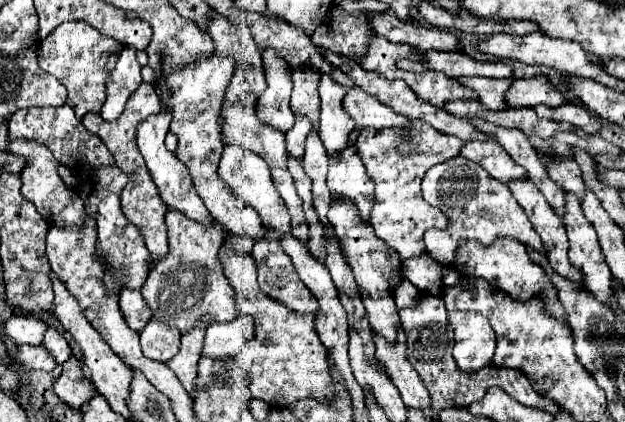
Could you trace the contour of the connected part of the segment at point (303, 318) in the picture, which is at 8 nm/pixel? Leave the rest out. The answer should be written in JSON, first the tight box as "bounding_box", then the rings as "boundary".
{"bounding_box":[219,246,335,406],"boundary":[[[221,246],[219,260],[223,264],[225,276],[235,288],[239,310],[255,318],[255,338],[237,354],[237,364],[249,370],[249,388],[253,398],[265,400],[271,406],[287,406],[303,398],[315,398],[321,402],[335,400],[335,390],[331,390],[327,350],[313,330],[313,314],[287,310],[287,306],[267,298],[267,294],[259,290],[257,266],[251,254],[235,254],[235,250]]]}

